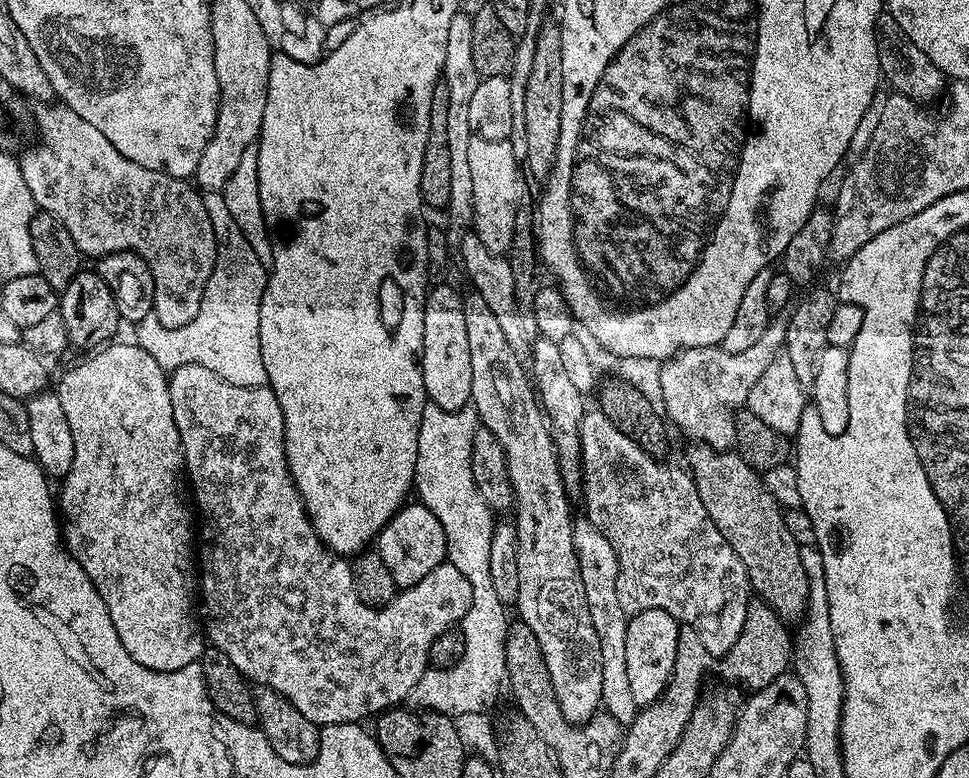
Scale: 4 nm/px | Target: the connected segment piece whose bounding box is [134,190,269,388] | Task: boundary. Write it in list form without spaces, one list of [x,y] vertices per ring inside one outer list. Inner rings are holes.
[[[223,191],[204,192],[204,205],[206,214],[210,214],[210,226],[214,226],[216,235],[216,265],[210,274],[210,282],[206,282],[206,290],[202,294],[202,306],[198,306],[198,314],[186,326],[177,328],[167,328],[158,322],[155,314],[150,314],[145,320],[139,321],[135,325],[135,343],[141,344],[162,366],[167,373],[171,373],[178,366],[187,364],[197,364],[206,366],[214,374],[218,374],[220,379],[230,382],[234,386],[250,386],[251,388],[263,388],[268,383],[266,366],[262,366],[262,346],[260,345],[260,307],[262,306],[262,294],[268,285],[269,269],[258,262],[258,254],[250,247],[250,242],[238,230],[238,222],[230,214],[230,209],[226,207],[226,198]]]

